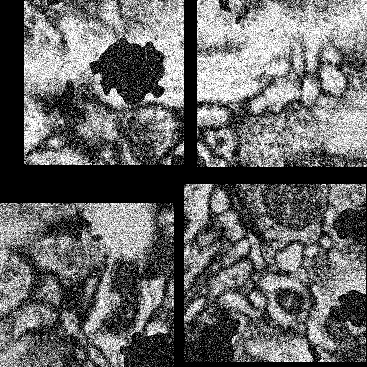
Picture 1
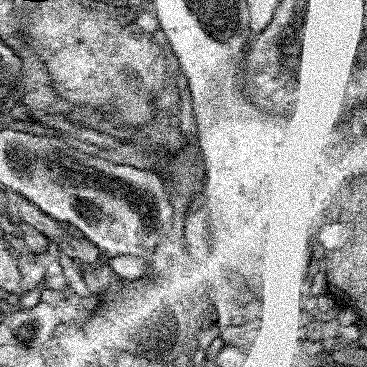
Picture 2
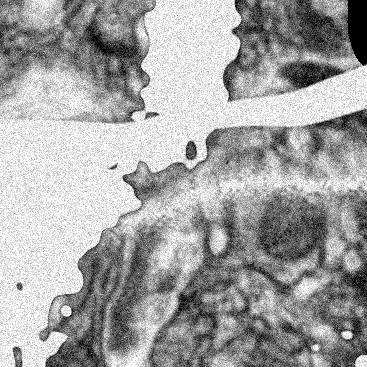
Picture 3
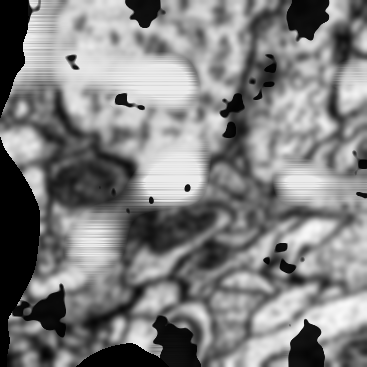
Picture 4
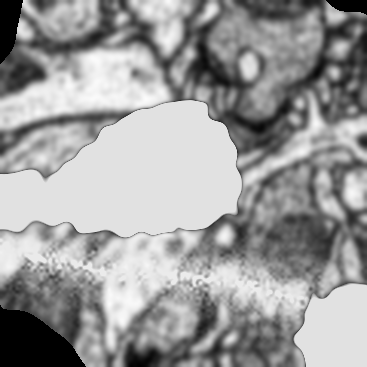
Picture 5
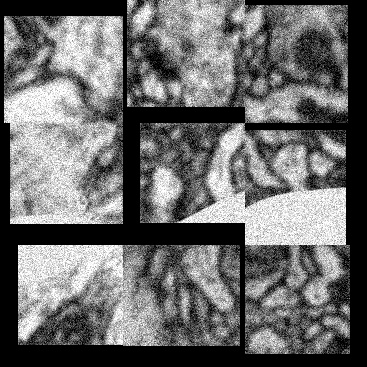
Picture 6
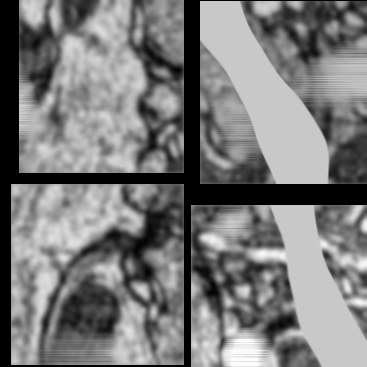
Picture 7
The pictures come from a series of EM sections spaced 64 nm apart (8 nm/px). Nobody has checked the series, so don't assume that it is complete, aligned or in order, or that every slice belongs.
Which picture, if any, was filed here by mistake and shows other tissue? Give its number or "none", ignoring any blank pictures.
4

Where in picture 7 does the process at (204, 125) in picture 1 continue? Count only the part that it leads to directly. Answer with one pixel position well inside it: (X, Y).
(166, 106)

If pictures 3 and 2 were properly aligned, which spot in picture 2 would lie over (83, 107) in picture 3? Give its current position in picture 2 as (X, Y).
(225, 169)

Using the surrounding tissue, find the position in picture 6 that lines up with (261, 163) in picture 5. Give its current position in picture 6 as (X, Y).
(233, 128)

